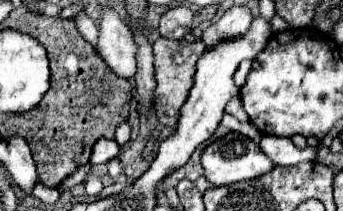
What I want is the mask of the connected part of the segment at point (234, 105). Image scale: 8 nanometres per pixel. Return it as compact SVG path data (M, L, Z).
M233 98L229 104L227 104L227 108L225 108L227 112L231 112L235 118L239 118L241 122L249 122L249 118L247 118L247 114L245 114L245 110L243 110L243 106L241 106L241 100L239 98Z

